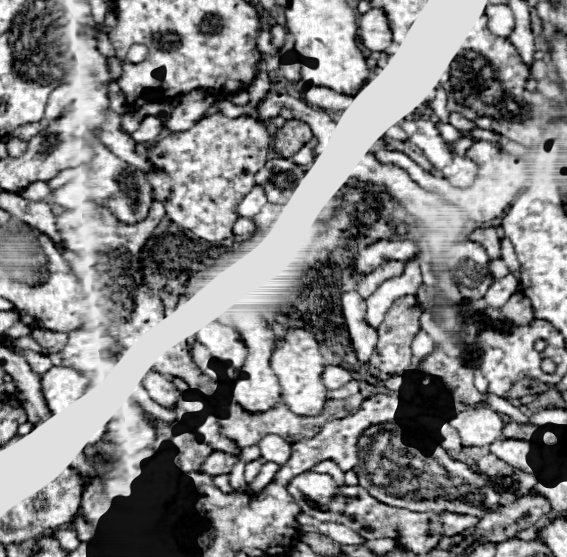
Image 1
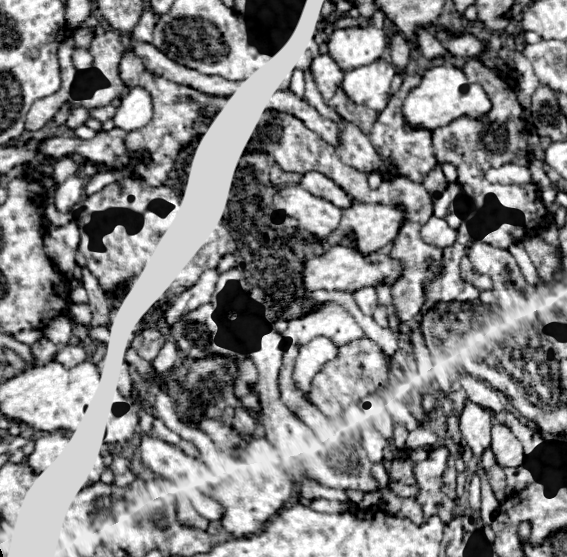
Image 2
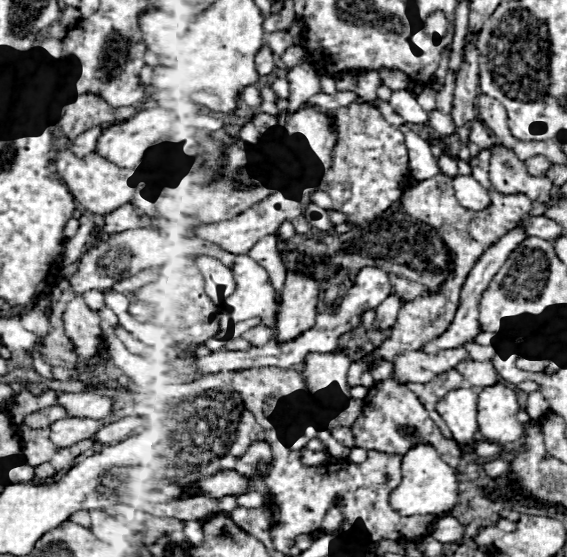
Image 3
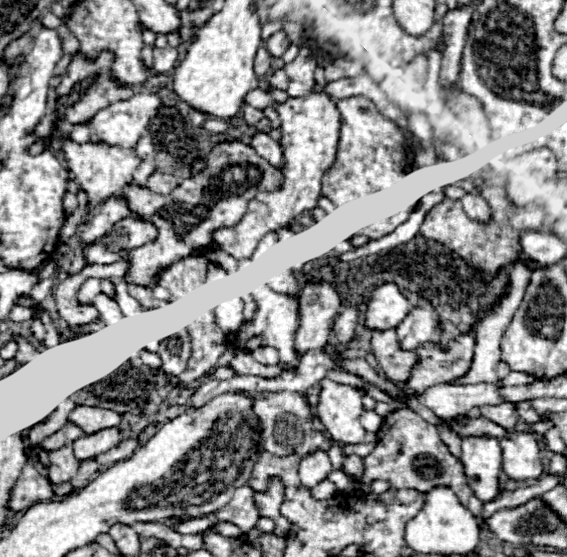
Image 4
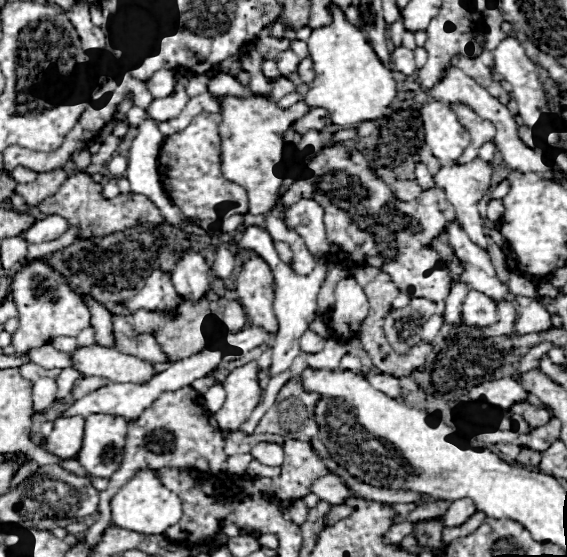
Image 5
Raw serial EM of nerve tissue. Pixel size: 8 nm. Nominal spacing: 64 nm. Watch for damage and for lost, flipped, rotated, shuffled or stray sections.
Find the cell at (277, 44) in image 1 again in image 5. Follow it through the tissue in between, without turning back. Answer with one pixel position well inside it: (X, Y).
(287, 62)

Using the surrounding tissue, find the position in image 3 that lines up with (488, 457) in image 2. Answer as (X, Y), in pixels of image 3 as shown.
(65, 413)

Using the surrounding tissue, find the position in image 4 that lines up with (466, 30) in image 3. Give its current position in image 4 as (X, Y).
(448, 19)

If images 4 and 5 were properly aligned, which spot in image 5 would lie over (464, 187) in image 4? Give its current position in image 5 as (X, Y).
(114, 177)

